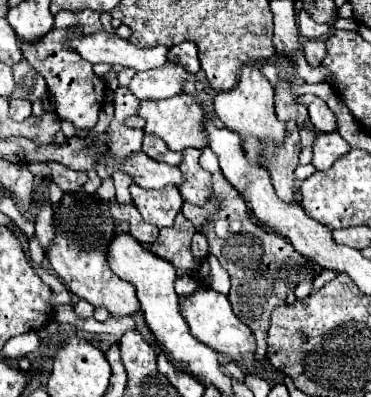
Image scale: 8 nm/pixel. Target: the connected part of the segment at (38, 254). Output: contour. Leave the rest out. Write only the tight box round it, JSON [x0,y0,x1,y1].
[28,235,45,266]

